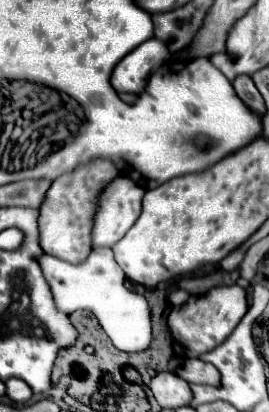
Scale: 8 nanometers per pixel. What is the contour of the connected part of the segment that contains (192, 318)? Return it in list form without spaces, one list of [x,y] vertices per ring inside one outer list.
[[[220,286],[212,288],[202,296],[190,296],[190,300],[178,308],[172,308],[168,316],[168,328],[178,344],[186,348],[188,358],[198,358],[204,352],[220,346],[232,330],[238,326],[242,316],[246,314],[246,292],[240,286]]]

